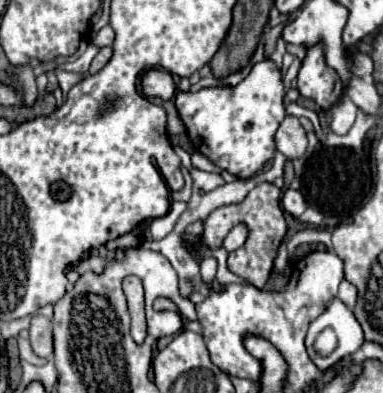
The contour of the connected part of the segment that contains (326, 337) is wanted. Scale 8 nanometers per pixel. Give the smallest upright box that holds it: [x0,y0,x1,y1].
[316,330,336,356]

